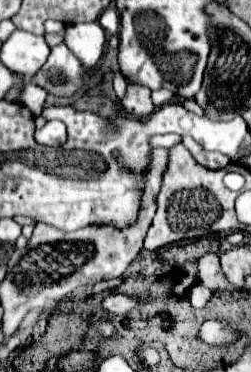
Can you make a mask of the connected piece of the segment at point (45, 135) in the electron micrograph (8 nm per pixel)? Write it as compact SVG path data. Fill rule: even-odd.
M47 121L43 125L43 129L35 131L35 141L41 145L63 145L67 141L67 131L65 131L65 123L61 121Z

